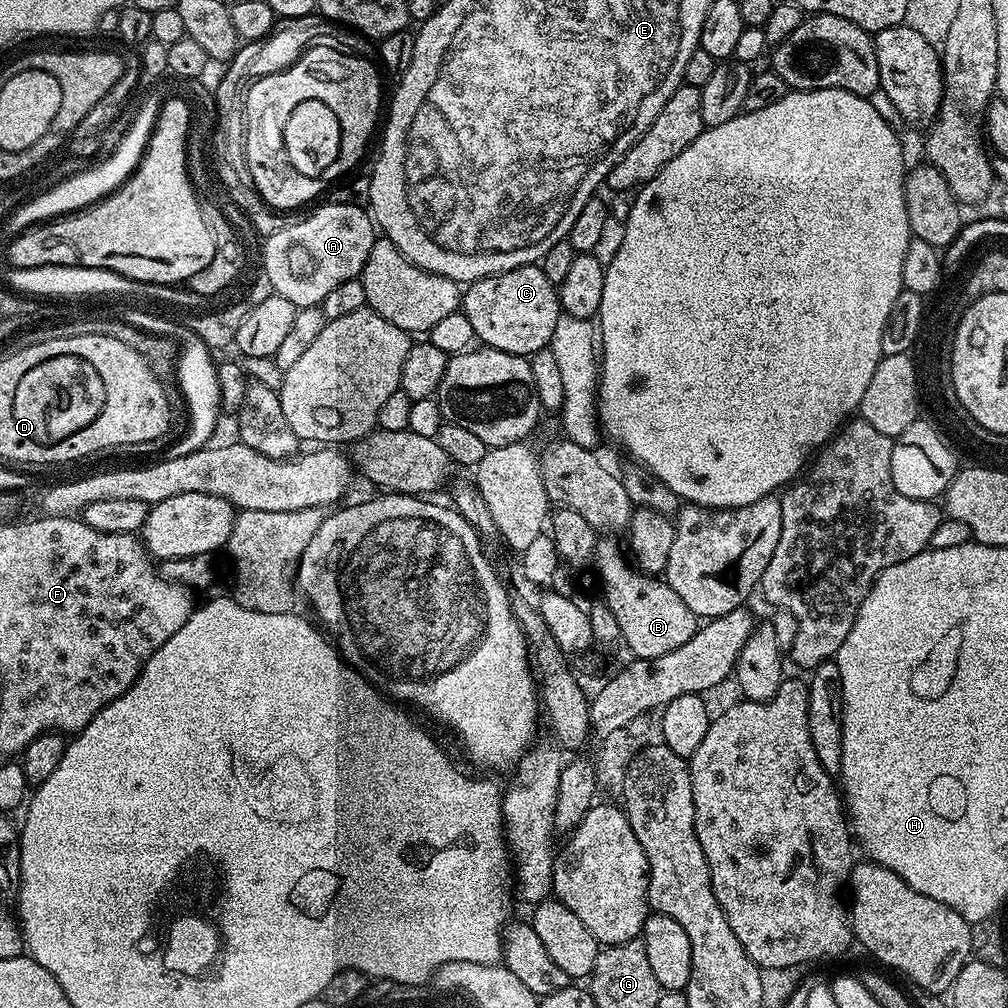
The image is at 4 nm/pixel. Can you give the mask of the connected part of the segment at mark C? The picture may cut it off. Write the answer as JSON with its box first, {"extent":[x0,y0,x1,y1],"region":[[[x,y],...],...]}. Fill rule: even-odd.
{"extent":[462,263,562,358],"region":[[[539,263],[518,266],[467,285],[462,292],[462,310],[481,345],[529,358],[551,345],[554,326],[562,315],[557,285],[542,274]]]}

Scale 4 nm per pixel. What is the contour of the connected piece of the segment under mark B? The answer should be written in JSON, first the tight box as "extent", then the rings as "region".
{"extent":[594,538,698,660],"region":[[[616,538],[597,539],[594,569],[604,587],[603,603],[614,614],[620,631],[619,639],[624,640],[625,646],[632,651],[631,655],[637,660],[653,660],[662,658],[662,654],[670,654],[670,650],[678,650],[682,642],[690,642],[698,627],[698,618],[690,606],[686,606],[686,602],[682,602],[682,598],[678,598],[663,579],[633,566],[621,541],[619,544],[612,539]]]}

